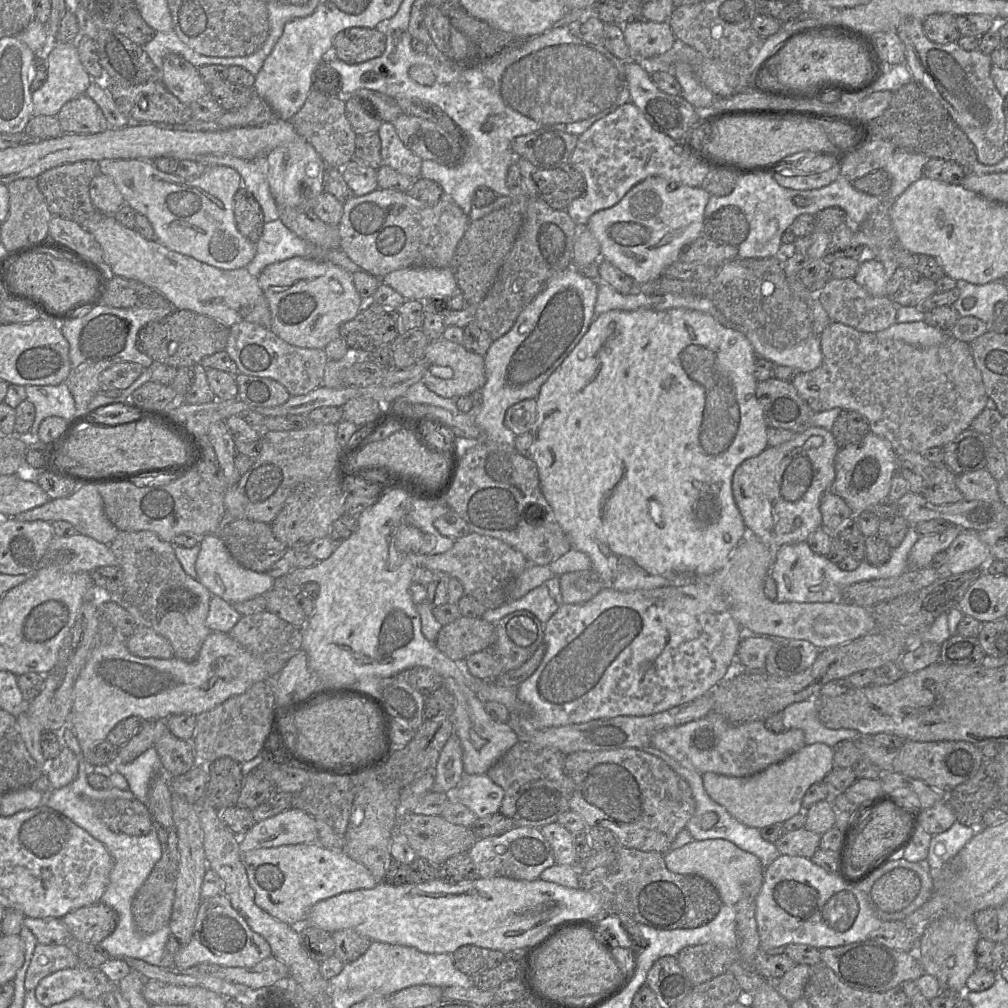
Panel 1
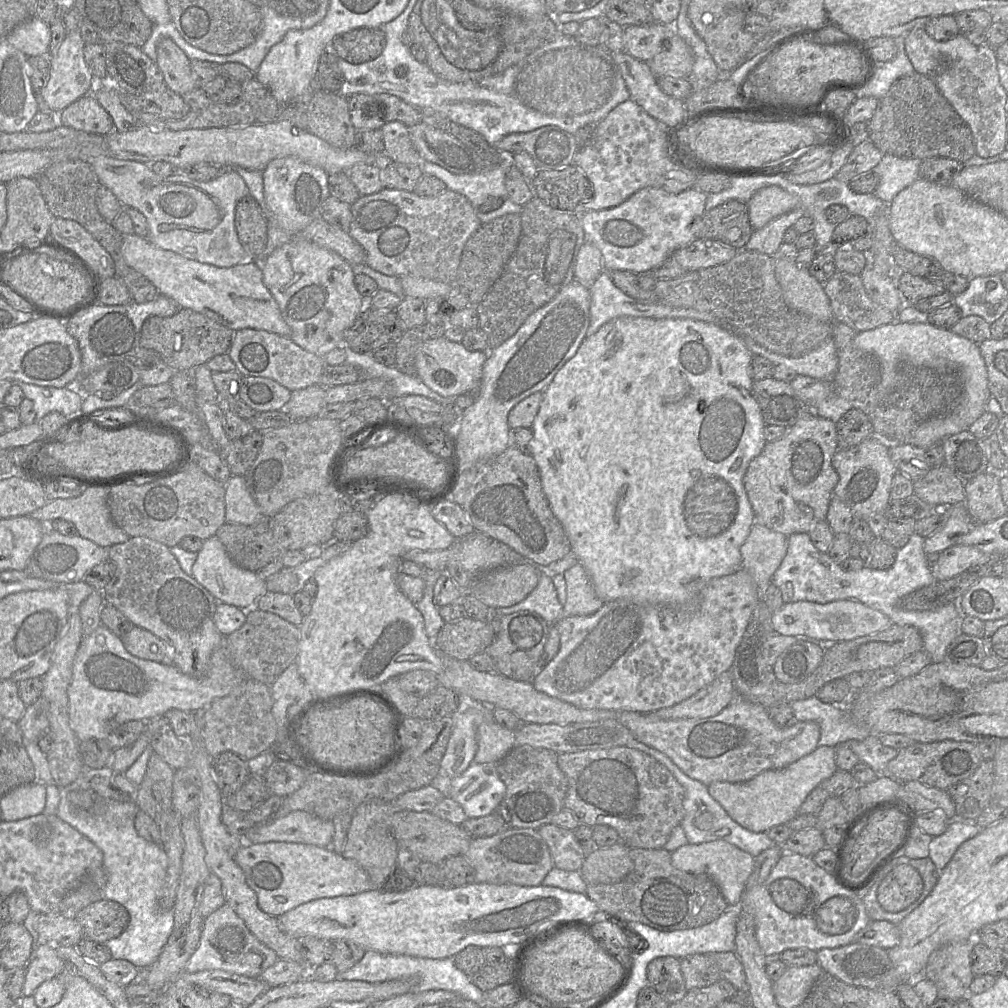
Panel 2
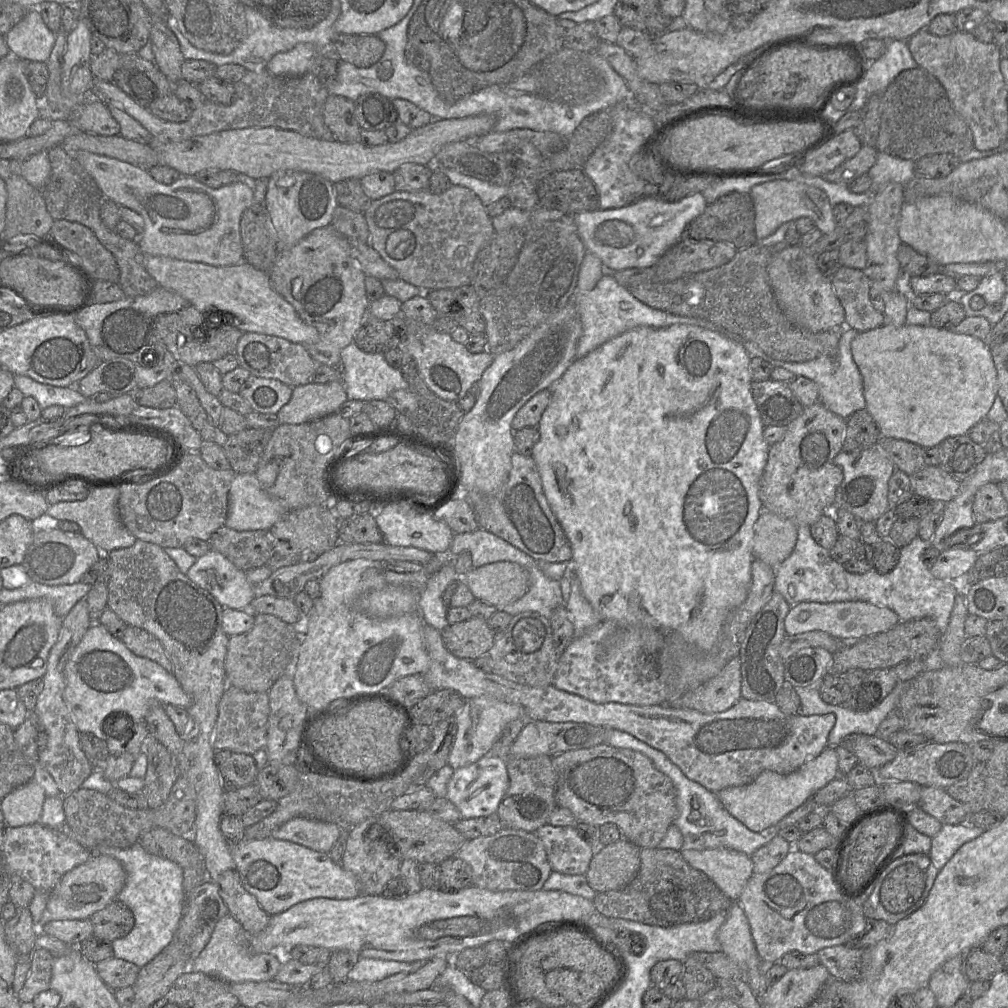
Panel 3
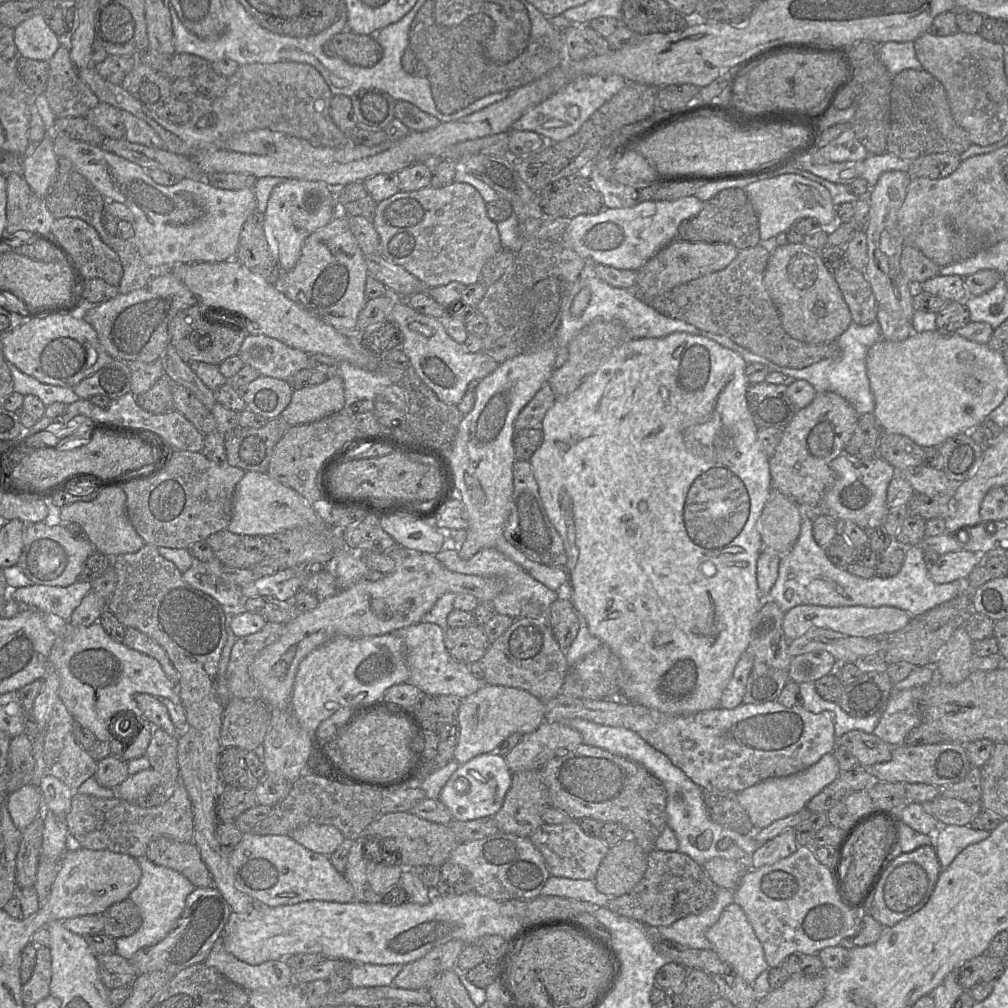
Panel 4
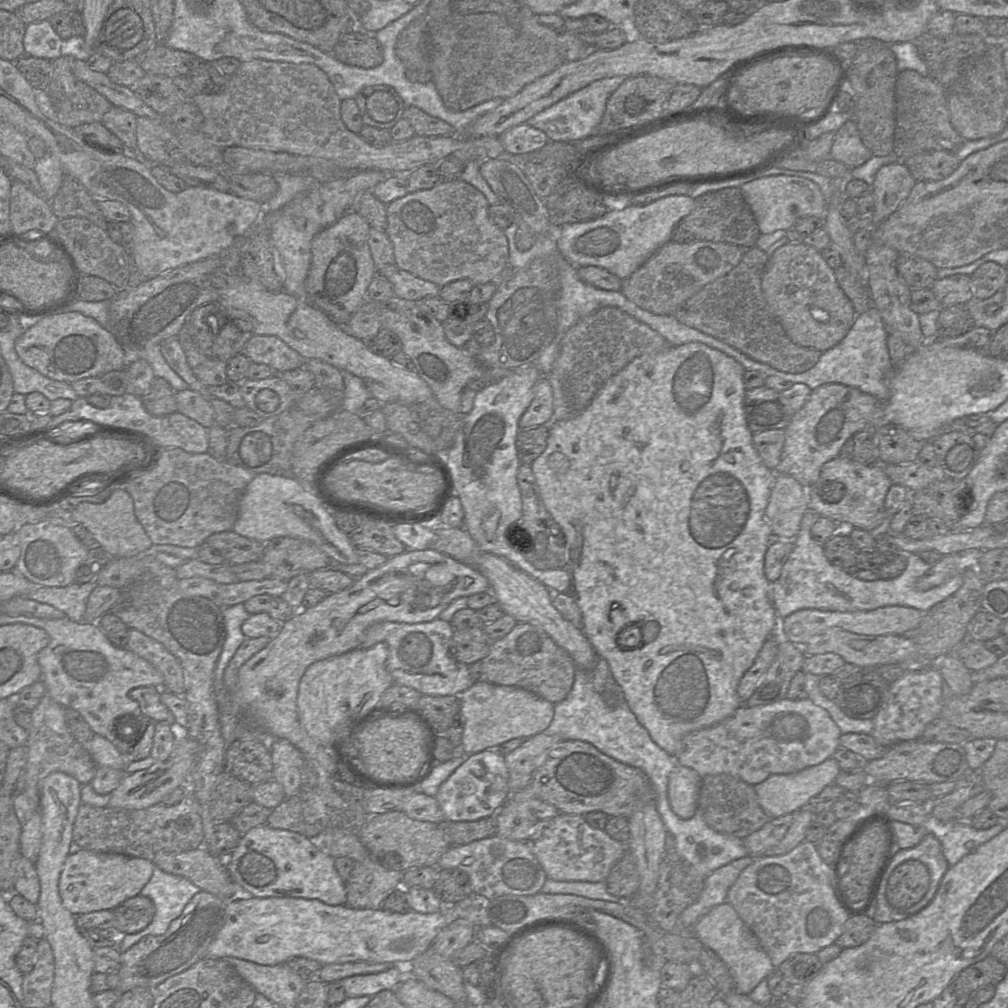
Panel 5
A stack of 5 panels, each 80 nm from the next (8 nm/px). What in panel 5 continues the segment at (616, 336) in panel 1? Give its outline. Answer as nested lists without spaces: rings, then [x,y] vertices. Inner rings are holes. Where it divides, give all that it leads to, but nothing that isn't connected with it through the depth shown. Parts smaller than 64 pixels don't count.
[[[689,342],[679,346],[669,346],[662,351],[639,356],[632,360],[617,374],[608,379],[597,392],[587,408],[578,416],[555,423],[543,424],[549,425],[550,428],[547,446],[531,464],[531,469],[536,479],[540,498],[546,510],[557,523],[565,537],[566,563],[563,569],[569,574],[569,593],[574,597],[582,613],[582,631],[593,646],[598,657],[607,661],[615,681],[623,691],[624,700],[627,706],[636,716],[638,722],[648,731],[651,739],[672,757],[676,757],[681,753],[683,749],[683,738],[687,734],[720,723],[730,717],[736,709],[742,705],[742,701],[737,693],[740,679],[752,666],[764,643],[772,635],[776,623],[776,610],[771,602],[771,582],[767,580],[764,573],[765,553],[773,540],[771,527],[765,517],[765,511],[769,502],[776,473],[764,464],[760,455],[753,446],[753,433],[748,428],[746,414],[744,411],[744,396],[746,392],[743,382],[744,372],[745,368],[735,359],[700,342]]]

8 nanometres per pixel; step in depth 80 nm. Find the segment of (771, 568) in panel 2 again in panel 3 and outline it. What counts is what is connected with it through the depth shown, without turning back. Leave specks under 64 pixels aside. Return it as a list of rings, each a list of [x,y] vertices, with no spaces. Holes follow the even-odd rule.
[[[763,510],[754,525],[754,559],[776,568],[793,551],[797,532],[797,526],[790,520]]]

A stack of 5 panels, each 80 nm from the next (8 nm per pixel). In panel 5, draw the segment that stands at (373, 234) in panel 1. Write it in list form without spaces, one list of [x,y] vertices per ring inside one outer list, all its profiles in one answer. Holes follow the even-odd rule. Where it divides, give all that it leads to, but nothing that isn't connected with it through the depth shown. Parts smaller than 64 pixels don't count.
[[[463,180],[440,182],[430,189],[408,193],[386,206],[385,233],[393,244],[395,265],[423,280],[440,287],[460,279],[482,284],[498,280],[509,264],[508,239],[503,229],[491,222],[488,200],[481,191]]]

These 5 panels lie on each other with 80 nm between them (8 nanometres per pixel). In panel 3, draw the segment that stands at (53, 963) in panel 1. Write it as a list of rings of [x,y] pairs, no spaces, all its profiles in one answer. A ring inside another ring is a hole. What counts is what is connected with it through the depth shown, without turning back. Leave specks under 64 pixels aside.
[[[35,948],[31,954],[31,968],[23,988],[17,994],[21,1002],[31,1002],[41,992],[50,989],[55,957],[44,948]]]

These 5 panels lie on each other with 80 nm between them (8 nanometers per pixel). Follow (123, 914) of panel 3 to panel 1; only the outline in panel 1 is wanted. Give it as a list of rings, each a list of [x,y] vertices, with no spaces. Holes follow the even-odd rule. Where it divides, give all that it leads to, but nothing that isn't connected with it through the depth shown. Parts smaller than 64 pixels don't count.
[[[101,901],[68,913],[62,918],[70,931],[74,944],[99,944],[114,932],[118,914]]]

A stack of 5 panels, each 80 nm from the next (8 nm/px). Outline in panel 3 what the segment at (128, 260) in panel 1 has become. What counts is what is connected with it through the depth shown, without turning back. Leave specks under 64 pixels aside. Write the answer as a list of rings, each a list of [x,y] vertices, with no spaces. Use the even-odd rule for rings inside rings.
[[[142,254],[142,265],[158,286],[176,292],[202,313],[226,316],[228,325],[242,332],[277,336],[301,345],[310,345],[319,341],[317,329],[306,324],[294,307],[275,291],[268,273],[248,263],[216,267],[199,262]]]

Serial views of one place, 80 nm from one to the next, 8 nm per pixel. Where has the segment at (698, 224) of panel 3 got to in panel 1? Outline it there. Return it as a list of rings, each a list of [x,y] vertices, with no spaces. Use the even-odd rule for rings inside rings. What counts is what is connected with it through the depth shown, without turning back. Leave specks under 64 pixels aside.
[[[734,205],[722,207],[704,219],[703,234],[717,242],[738,247],[748,236],[749,223],[742,210]]]

